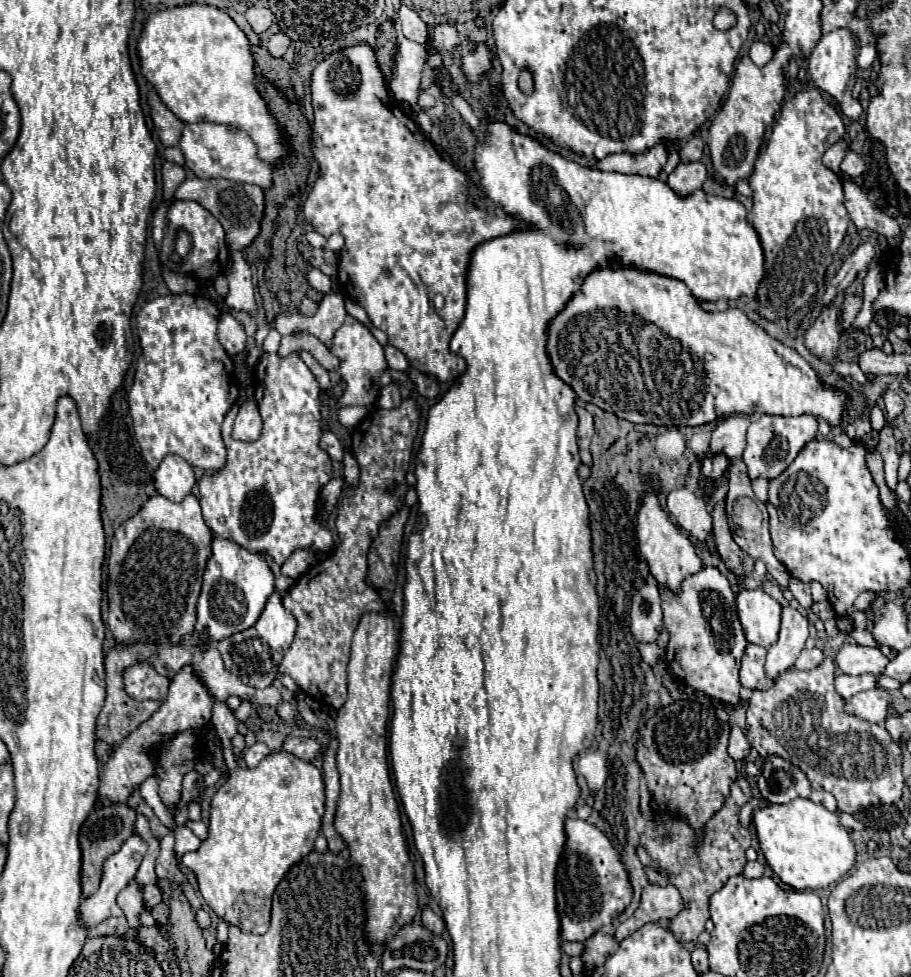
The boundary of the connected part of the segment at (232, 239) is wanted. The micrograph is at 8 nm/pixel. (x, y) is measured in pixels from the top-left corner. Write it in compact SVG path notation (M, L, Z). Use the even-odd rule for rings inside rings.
M191 177L185 179L179 189L175 191L175 199L191 199L203 205L213 217L223 225L227 233L227 245L231 251L243 251L253 243L253 239L261 231L261 219L265 213L265 195L263 189L257 185L235 183L227 179L199 179Z

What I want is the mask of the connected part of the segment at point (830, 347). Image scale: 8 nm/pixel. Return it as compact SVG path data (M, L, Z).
M829 307L825 309L817 321L805 329L805 335L803 335L803 341L805 341L805 347L815 355L819 357L821 361L827 361L831 363L833 371L843 375L843 377L853 377L859 385L865 385L867 379L865 379L865 373L859 369L859 367L847 367L837 351L839 351L839 327L837 327L837 309Z

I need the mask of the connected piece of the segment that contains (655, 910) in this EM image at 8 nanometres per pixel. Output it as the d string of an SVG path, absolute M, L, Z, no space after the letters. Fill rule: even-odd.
M647 883L643 887L641 903L633 913L633 919L643 925L645 921L655 923L655 921L667 921L675 917L683 909L683 899L679 897L679 891L673 885L657 885L657 883Z

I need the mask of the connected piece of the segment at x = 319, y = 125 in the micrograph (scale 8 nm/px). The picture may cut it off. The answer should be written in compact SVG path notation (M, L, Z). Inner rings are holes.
M361 43L357 47L349 47L345 51L343 49L335 51L331 55L327 55L321 63L317 63L317 67L313 69L313 77L311 77L311 93L313 93L313 111L315 111L315 119L313 119L313 155L319 163L319 179L315 181L307 201L303 205L303 215L313 225L313 229L317 233L321 233L325 237L329 237L333 233L343 235L345 245L339 251L339 283L341 283L343 295L357 301L367 311L371 323L387 333L389 343L393 347L397 347L409 359L411 367L415 367L415 369L419 369L421 373L427 373L427 375L435 375L441 381L455 381L455 371L463 373L465 361L461 357L457 357L455 353L451 353L449 341L451 341L451 335L459 327L459 323L463 319L463 313L465 313L465 295L467 295L465 281L467 281L467 267L469 267L471 251L483 241L489 241L493 237L507 235L513 229L525 227L525 223L517 221L513 217L507 217L507 215L501 215L501 217L491 215L487 211L477 209L475 205L471 205L467 201L467 175L463 171L455 169L451 163L447 163L435 151L433 143L421 133L417 123L413 119L409 119L399 109L397 101L393 99L393 95L387 89L387 83L385 83L385 77L383 77L381 69L377 65L375 51L367 43ZM435 293L441 293L445 297L445 305L443 305L441 311L437 311L435 305L433 305L433 295Z

